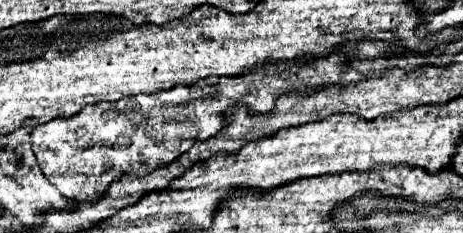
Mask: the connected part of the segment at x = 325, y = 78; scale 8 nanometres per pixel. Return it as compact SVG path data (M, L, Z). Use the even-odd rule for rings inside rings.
M362 43L360 49L354 47L352 51L348 51L348 55L330 55L324 59L316 59L308 63L308 73L302 75L292 75L292 77L280 77L280 75L272 75L270 69L256 69L246 73L244 77L210 77L206 83L196 83L198 87L190 87L190 85L178 85L170 91L160 91L154 95L132 95L128 99L120 99L116 103L98 103L98 105L88 105L84 107L84 111L80 111L80 115L74 115L74 119L56 119L52 123L44 123L44 125L36 125L30 133L30 143L32 143L32 151L38 159L38 165L44 173L44 177L56 187L60 189L60 193L72 201L80 201L80 203L88 203L88 199L100 199L100 195L108 193L108 183L114 183L116 179L120 179L122 175L134 175L134 177L144 177L150 171L154 171L156 167L164 167L168 163L172 163L174 159L178 159L182 153L186 153L192 143L196 141L204 141L212 135L216 135L224 123L226 123L226 115L238 107L244 105L248 107L248 111L252 111L252 115L264 115L270 113L276 105L276 99L282 93L316 93L318 89L336 85L340 81L340 71L346 65L346 61L360 71L360 75L364 75L364 79L370 79L372 75L384 75L384 71L388 71L388 67L400 67L402 71L416 71L416 67L426 67L430 65L424 53L414 53L408 51L406 47L400 45L390 45L390 43Z

